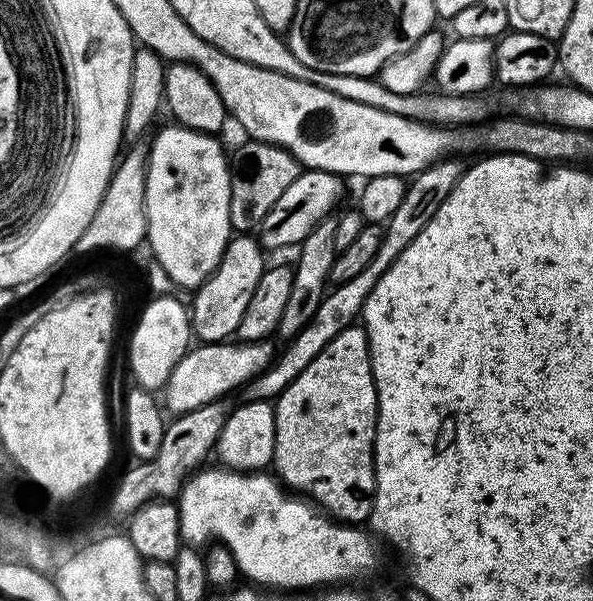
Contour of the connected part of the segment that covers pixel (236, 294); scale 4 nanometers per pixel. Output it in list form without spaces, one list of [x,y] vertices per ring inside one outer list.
[[[250,233],[235,234],[227,243],[218,268],[193,292],[192,331],[197,338],[199,335],[199,340],[217,343],[229,340],[237,332],[244,309],[248,309],[248,301],[252,301],[252,293],[256,293],[256,285],[264,270],[262,254],[264,248],[261,242]]]

